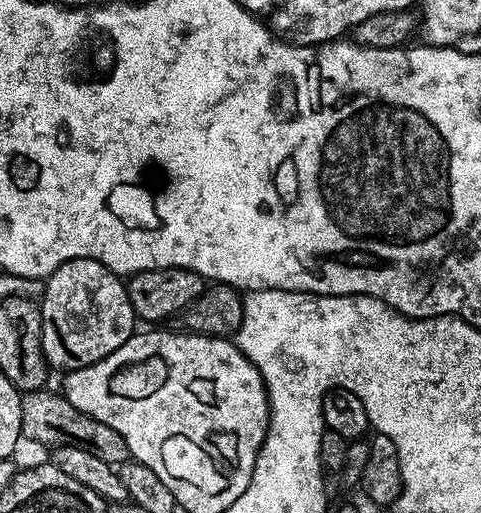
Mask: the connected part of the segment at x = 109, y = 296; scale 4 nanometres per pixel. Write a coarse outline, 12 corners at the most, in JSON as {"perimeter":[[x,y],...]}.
{"perimeter":[[93,258],[44,283],[41,347],[60,372],[135,333],[128,285]]}

